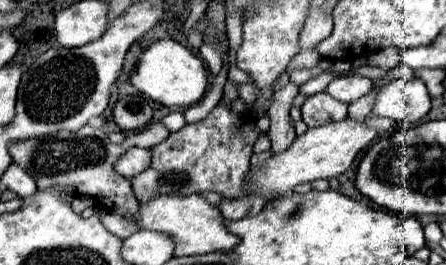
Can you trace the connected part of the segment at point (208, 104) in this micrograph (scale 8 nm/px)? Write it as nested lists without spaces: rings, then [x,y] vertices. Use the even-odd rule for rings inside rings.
[[[224,66],[214,79],[215,83],[212,84],[202,100],[185,110],[184,117],[186,123],[196,123],[203,120],[215,108],[223,95],[223,88],[227,81],[227,76],[228,72]]]

